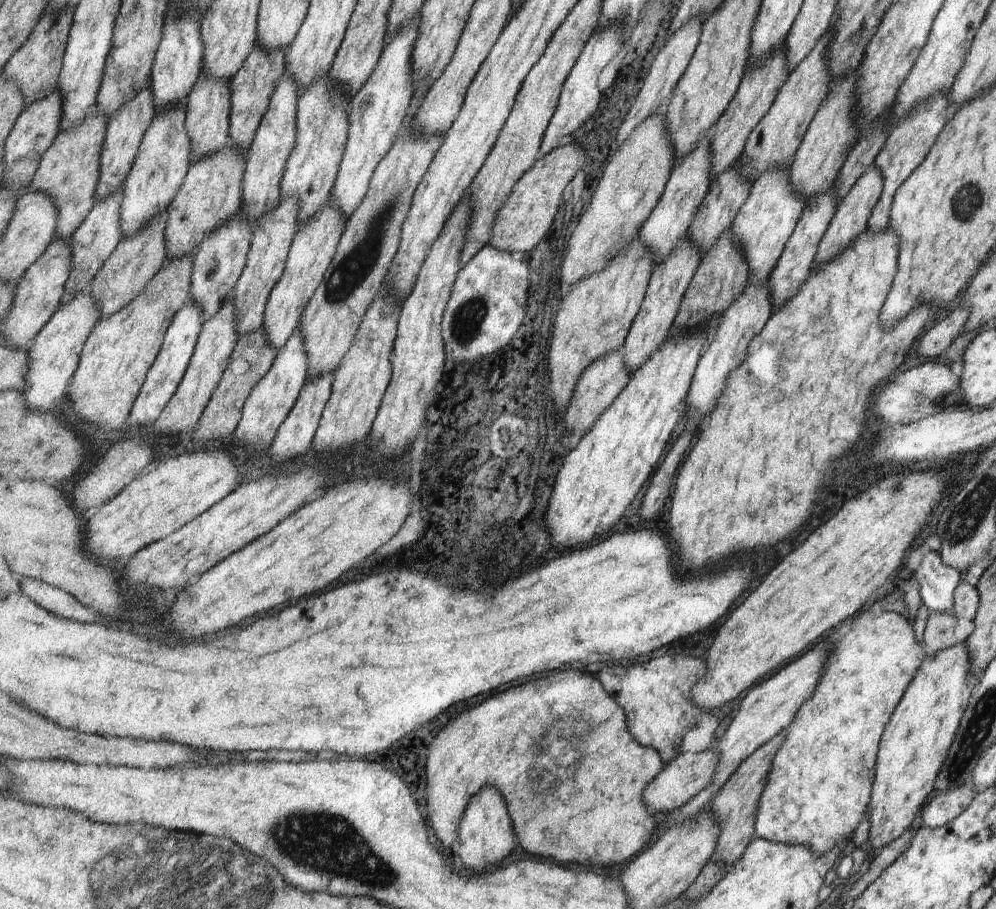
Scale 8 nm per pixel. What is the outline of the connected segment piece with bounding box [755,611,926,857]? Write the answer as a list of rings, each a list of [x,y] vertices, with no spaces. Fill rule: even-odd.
[[[885,611],[879,616],[863,616],[859,622],[855,620],[855,624],[851,624],[849,632],[845,636],[841,636],[831,648],[833,650],[831,650],[831,654],[828,656],[824,674],[816,685],[814,694],[803,703],[803,706],[800,706],[801,710],[797,712],[795,718],[789,723],[786,734],[787,738],[784,738],[785,742],[782,742],[781,748],[773,755],[755,818],[755,836],[774,843],[807,847],[814,857],[826,855],[831,849],[836,847],[841,847],[842,851],[851,848],[847,834],[853,833],[853,830],[855,830],[855,827],[863,820],[865,815],[866,806],[871,794],[876,752],[878,751],[881,733],[891,714],[893,714],[897,703],[901,700],[903,691],[907,688],[909,681],[913,678],[915,671],[926,655],[925,648],[913,637],[911,622],[906,617],[902,617],[892,611]]]

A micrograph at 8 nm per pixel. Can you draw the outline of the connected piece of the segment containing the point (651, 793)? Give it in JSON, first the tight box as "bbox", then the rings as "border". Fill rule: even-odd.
{"bbox":[644,751,718,814],"border":[[[687,751],[670,762],[664,771],[657,777],[644,792],[644,801],[652,812],[663,814],[673,813],[691,802],[699,791],[707,788],[712,783],[712,774],[718,762],[718,754],[715,751]]]}

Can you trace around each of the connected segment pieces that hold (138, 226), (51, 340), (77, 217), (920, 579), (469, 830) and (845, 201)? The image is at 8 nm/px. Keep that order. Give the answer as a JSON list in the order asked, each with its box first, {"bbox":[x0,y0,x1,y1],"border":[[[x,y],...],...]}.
[{"bbox":[121,99,192,238],"border":[[[187,99],[173,107],[157,113],[152,125],[146,130],[140,153],[128,175],[125,200],[121,206],[121,228],[123,238],[133,237],[144,231],[154,218],[163,213],[184,185],[192,160],[191,136],[187,130]]]},{"bbox":[24,289,102,412],"border":[[[89,289],[81,292],[71,302],[62,304],[48,325],[31,341],[28,354],[32,369],[28,374],[29,390],[25,390],[24,396],[25,402],[33,410],[49,412],[59,400],[59,396],[63,396],[70,389],[73,379],[76,378],[89,336],[102,319],[101,307],[102,305],[97,302],[97,298],[91,294]]]},{"bbox":[29,105,108,238],"border":[[[94,105],[84,122],[63,130],[56,138],[52,149],[44,155],[29,190],[53,194],[60,204],[60,221],[57,222],[56,238],[72,238],[77,228],[88,219],[96,206],[97,188],[101,176],[101,156],[108,134],[108,119]]]},{"bbox":[913,551,959,614],"border":[[[926,551],[913,580],[918,584],[922,604],[929,613],[952,614],[953,589],[959,584],[959,572],[945,566],[935,551]]]},{"bbox":[458,787,519,874],"border":[[[485,787],[468,804],[459,830],[458,856],[467,869],[483,874],[493,864],[503,862],[519,845],[508,802],[496,787]]]},{"bbox":[812,166,883,268],"border":[[[873,166],[860,178],[857,178],[857,181],[849,188],[849,192],[841,198],[841,202],[837,205],[833,218],[831,218],[817,246],[817,253],[815,254],[815,258],[813,258],[812,268],[815,268],[815,266],[821,264],[821,262],[829,262],[833,256],[837,256],[841,250],[845,250],[847,246],[851,246],[851,242],[857,240],[857,234],[861,234],[866,228],[869,214],[873,206],[877,204],[879,196],[881,196],[882,186],[883,178],[881,178],[881,172]]]}]

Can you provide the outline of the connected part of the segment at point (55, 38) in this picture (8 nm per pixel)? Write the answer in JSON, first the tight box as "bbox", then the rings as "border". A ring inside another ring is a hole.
{"bbox":[4,6,75,106],"border":[[[75,6],[56,12],[45,12],[36,29],[29,36],[29,41],[21,46],[17,54],[13,54],[12,61],[4,69],[5,77],[13,78],[23,88],[27,106],[33,102],[41,102],[43,98],[56,92],[60,86],[60,76],[64,70],[64,58],[67,56],[70,32],[75,17]]]}

